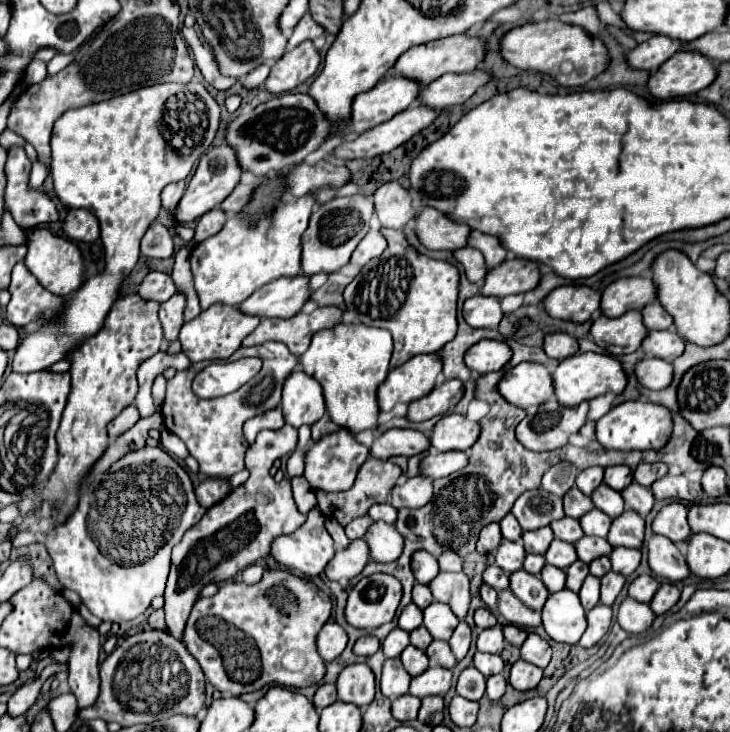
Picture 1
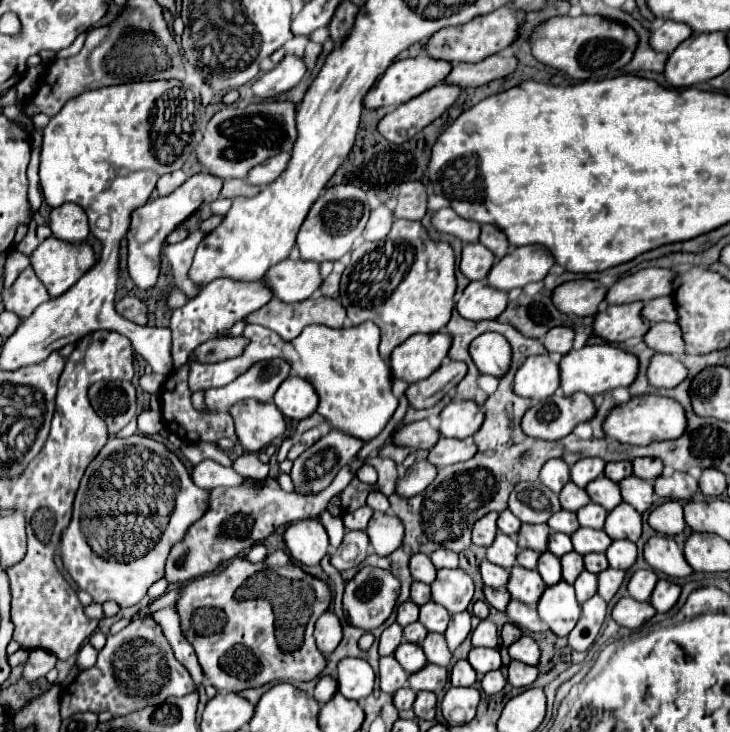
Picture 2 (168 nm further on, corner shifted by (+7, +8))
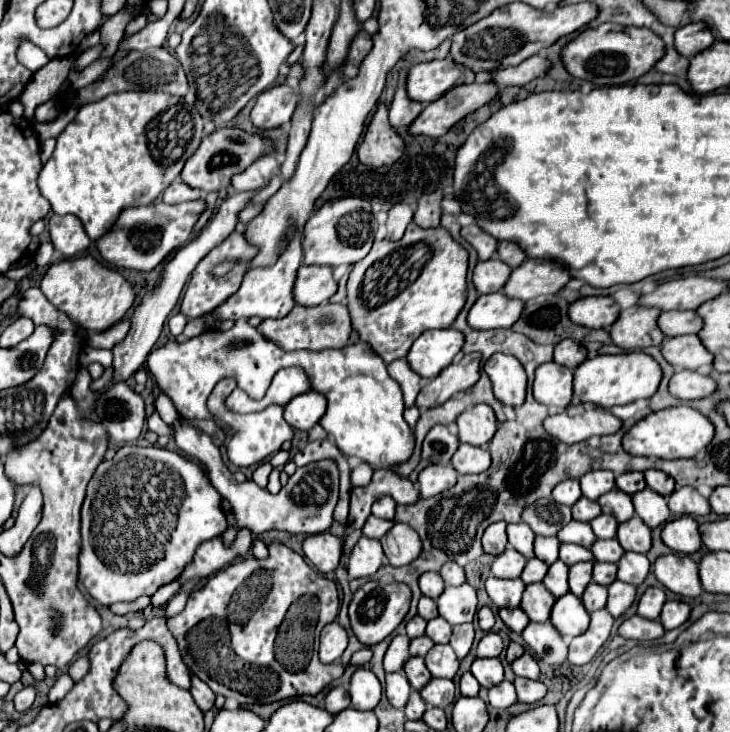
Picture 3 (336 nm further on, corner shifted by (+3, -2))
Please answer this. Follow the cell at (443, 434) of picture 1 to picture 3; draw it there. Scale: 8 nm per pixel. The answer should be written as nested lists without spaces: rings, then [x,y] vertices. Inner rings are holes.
[[[476,404],[458,416],[458,438],[460,442],[484,446],[496,434],[498,420],[488,404]]]

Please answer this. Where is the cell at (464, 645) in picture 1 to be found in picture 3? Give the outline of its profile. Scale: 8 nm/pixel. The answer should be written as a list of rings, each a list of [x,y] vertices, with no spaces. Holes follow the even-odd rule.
[[[472,624],[454,626],[452,638],[450,638],[450,646],[454,648],[454,652],[456,652],[456,656],[458,656],[460,660],[470,652],[472,642],[474,642],[474,626],[472,626]]]

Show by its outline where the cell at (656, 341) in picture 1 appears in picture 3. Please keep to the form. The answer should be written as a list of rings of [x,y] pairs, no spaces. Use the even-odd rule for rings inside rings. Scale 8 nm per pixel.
[[[676,336],[666,340],[662,342],[662,354],[672,366],[686,370],[704,370],[714,364],[712,354],[698,336]]]

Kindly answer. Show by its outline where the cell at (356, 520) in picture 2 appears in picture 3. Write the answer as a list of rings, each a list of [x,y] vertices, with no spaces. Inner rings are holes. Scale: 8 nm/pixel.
[[[370,516],[368,522],[364,524],[362,532],[368,536],[368,538],[382,538],[390,528],[394,526],[392,520],[382,520],[382,518],[376,518],[376,516]]]

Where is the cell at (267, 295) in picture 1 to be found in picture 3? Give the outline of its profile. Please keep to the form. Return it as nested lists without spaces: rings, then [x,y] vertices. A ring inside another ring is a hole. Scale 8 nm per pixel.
[[[302,266],[294,286],[294,300],[302,306],[316,306],[328,302],[336,294],[336,288],[332,266]]]

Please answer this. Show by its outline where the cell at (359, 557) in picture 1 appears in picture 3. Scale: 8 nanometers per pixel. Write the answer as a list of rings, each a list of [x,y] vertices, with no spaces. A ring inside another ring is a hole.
[[[362,536],[350,554],[348,576],[350,578],[372,576],[384,562],[386,562],[386,558],[384,558],[384,550],[382,550],[380,540],[372,540],[368,536]]]

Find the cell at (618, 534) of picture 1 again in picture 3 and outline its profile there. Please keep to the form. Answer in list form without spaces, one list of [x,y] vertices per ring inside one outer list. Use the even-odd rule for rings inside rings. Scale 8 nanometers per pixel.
[[[638,516],[630,518],[628,522],[622,522],[616,538],[624,550],[632,550],[632,552],[644,552],[646,554],[652,546],[650,528]]]

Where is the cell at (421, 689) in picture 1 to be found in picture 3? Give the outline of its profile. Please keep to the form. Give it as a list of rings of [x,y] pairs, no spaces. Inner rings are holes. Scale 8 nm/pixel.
[[[432,678],[422,690],[420,690],[424,702],[428,706],[436,706],[436,708],[442,708],[446,710],[448,706],[452,706],[454,702],[454,694],[456,694],[456,688],[454,688],[454,682],[452,680],[436,680]]]

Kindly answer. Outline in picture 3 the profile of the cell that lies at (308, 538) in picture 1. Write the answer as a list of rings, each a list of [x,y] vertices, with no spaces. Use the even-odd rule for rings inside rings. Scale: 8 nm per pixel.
[[[330,532],[306,536],[304,554],[316,566],[318,572],[322,574],[334,572],[342,556],[342,540]]]

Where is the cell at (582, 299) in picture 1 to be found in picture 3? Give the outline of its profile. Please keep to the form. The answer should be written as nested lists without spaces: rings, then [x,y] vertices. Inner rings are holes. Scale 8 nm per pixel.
[[[588,296],[572,304],[572,322],[586,328],[608,330],[620,316],[620,306],[610,296]]]

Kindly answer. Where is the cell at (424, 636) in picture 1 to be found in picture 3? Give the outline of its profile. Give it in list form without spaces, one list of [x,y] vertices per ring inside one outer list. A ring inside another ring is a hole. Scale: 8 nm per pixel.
[[[420,636],[410,642],[410,656],[426,656],[432,646],[434,642],[428,636]]]

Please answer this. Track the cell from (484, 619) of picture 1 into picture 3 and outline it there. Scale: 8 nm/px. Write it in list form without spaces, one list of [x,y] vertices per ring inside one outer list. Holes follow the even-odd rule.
[[[488,606],[480,608],[480,612],[478,612],[478,624],[480,624],[480,628],[484,632],[488,632],[494,626],[494,612]]]

